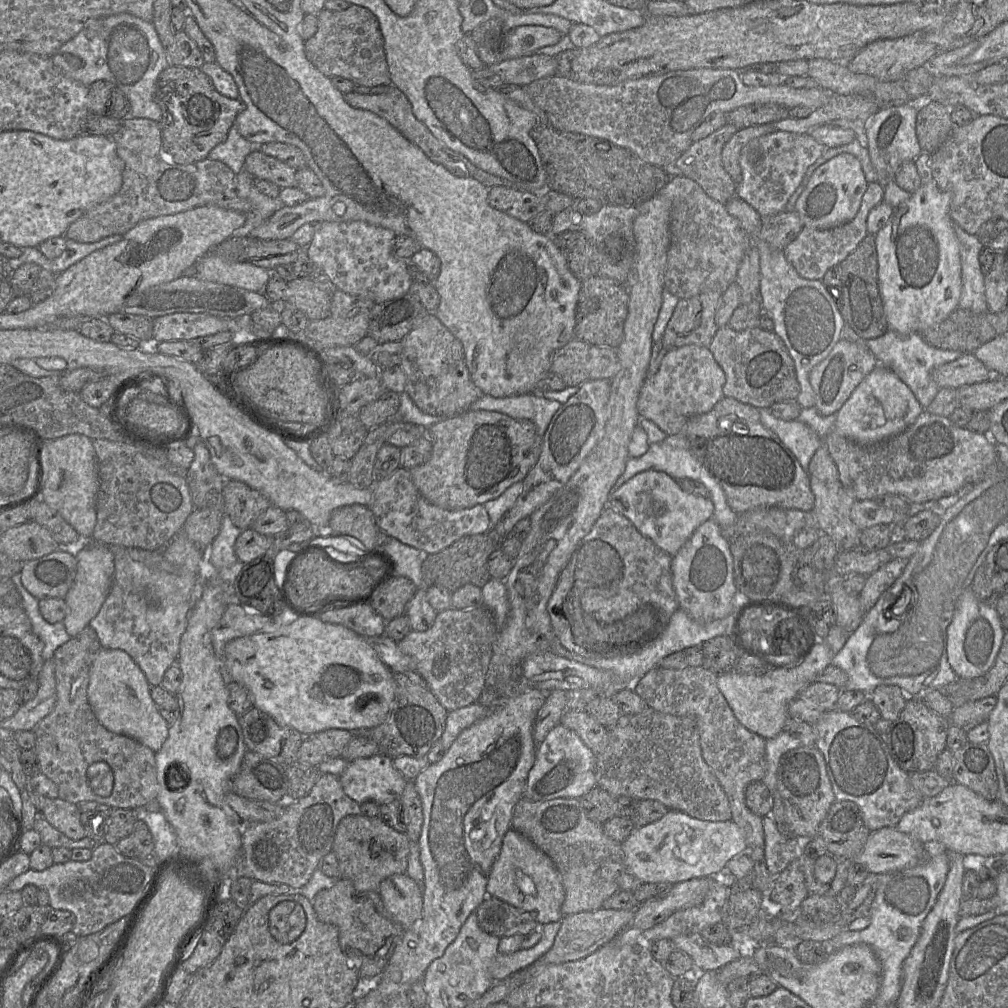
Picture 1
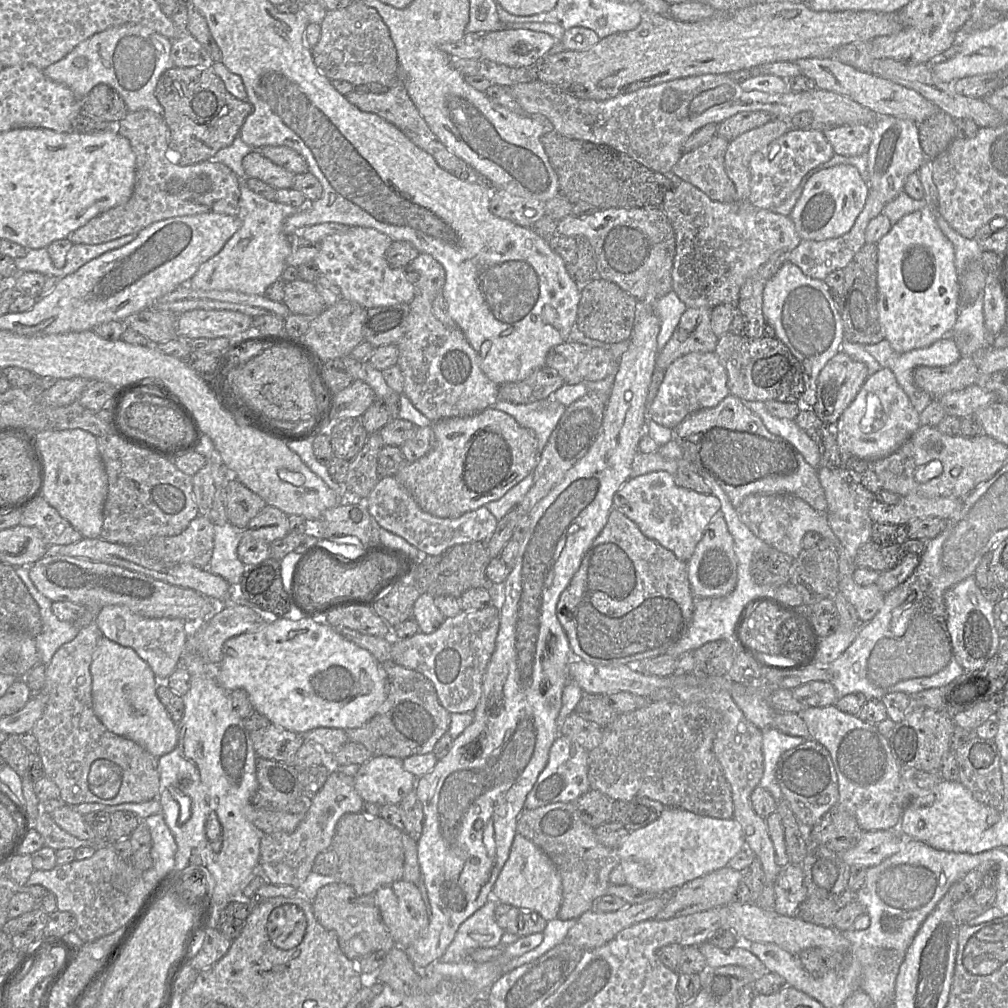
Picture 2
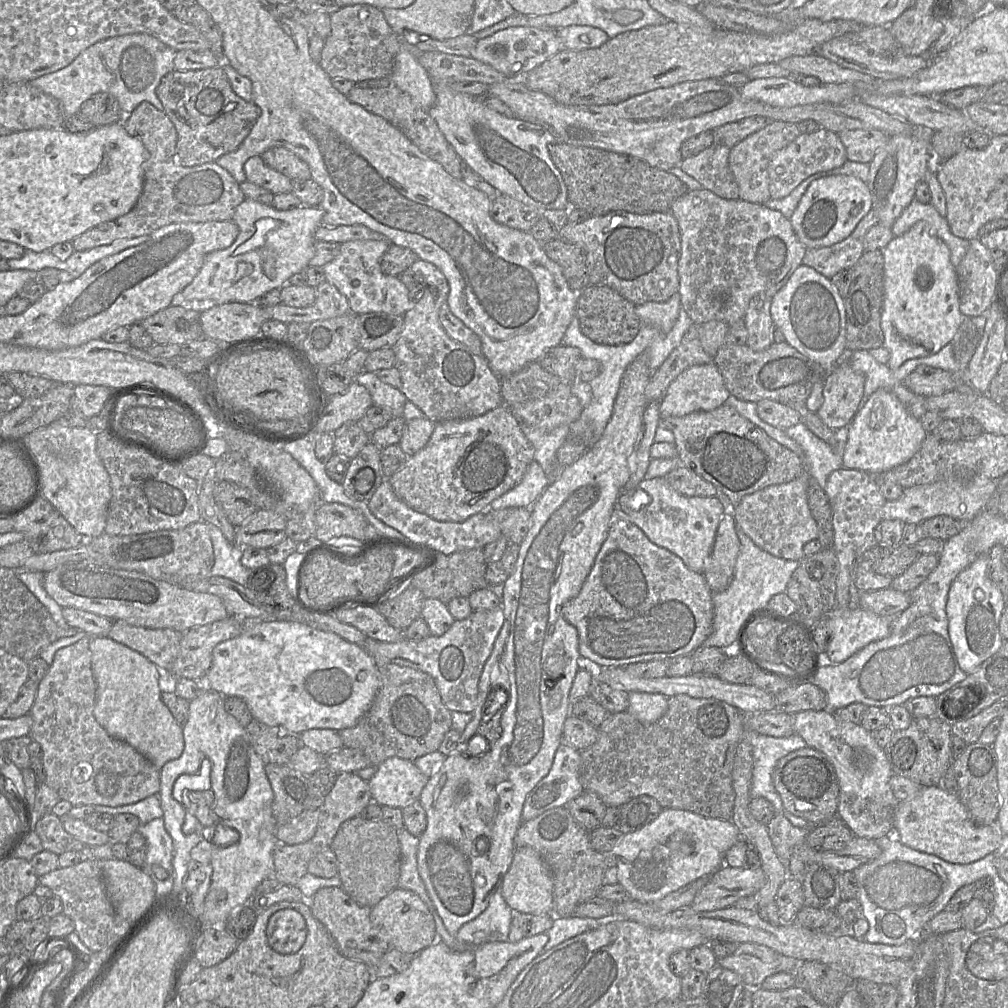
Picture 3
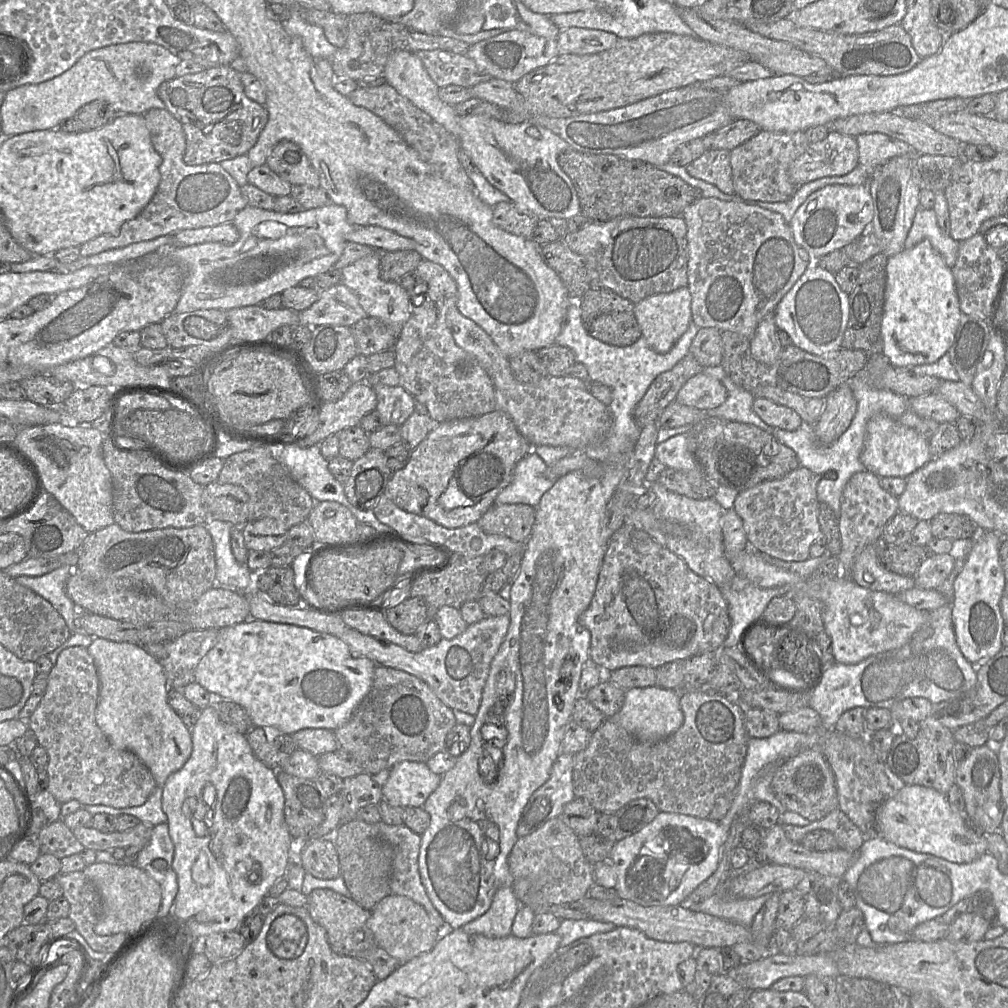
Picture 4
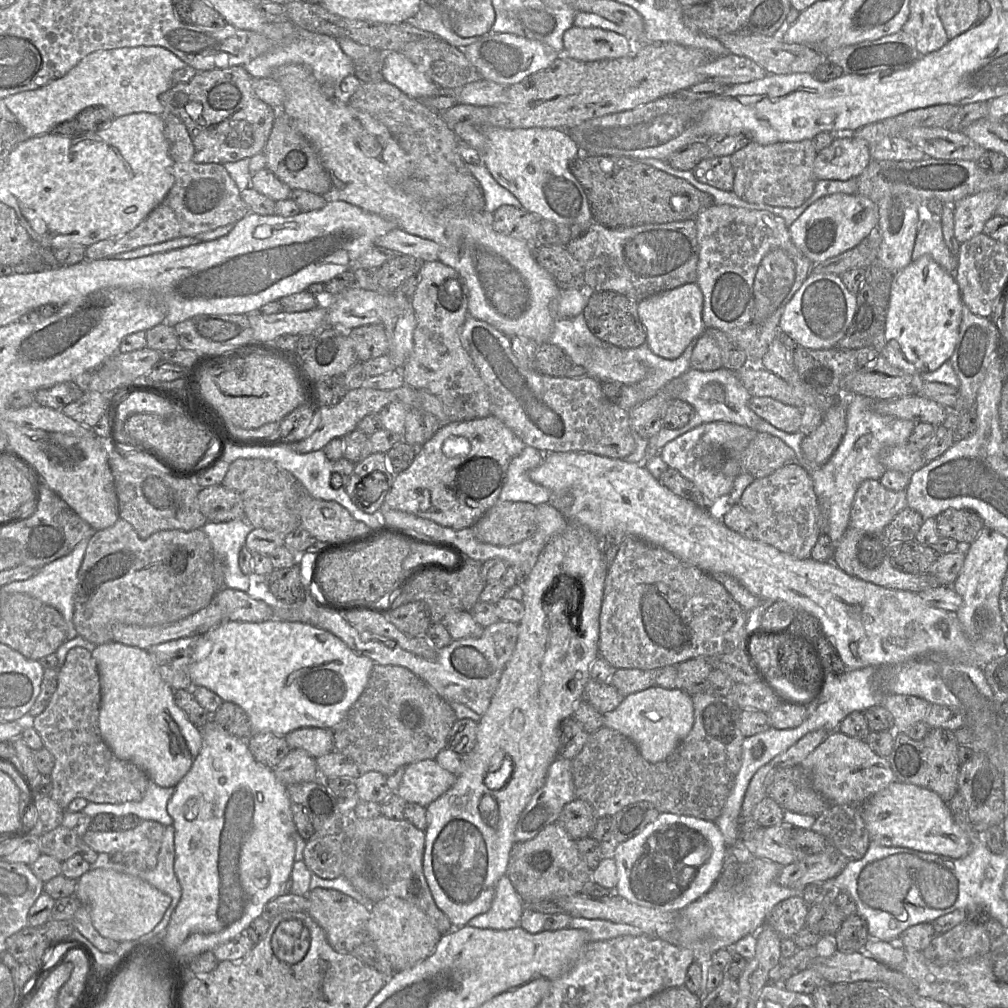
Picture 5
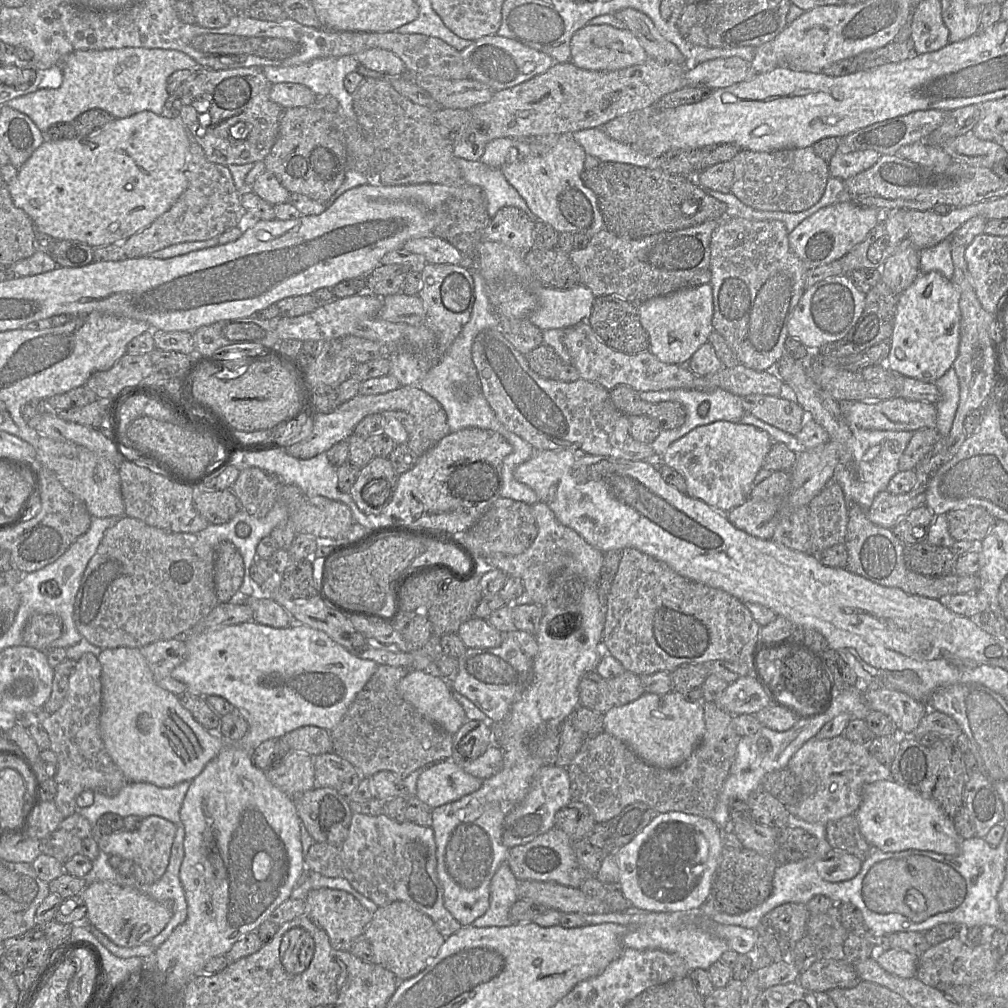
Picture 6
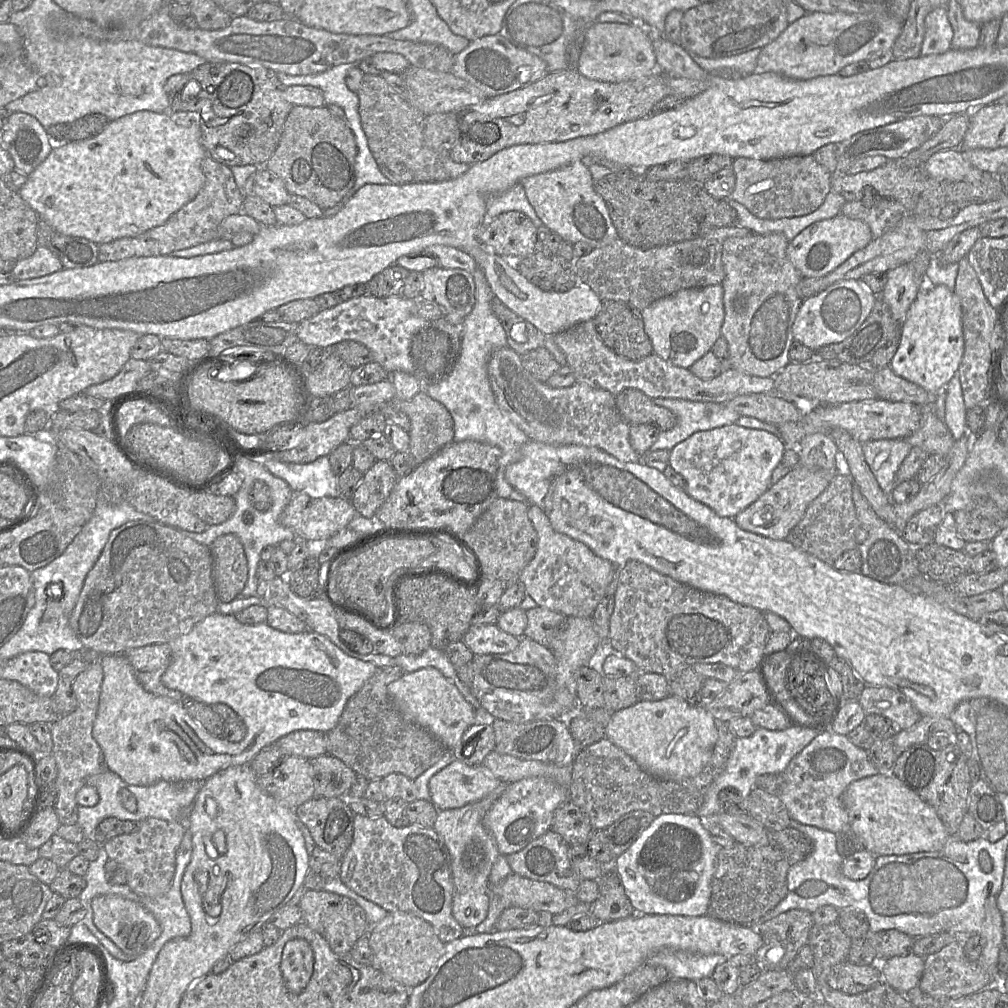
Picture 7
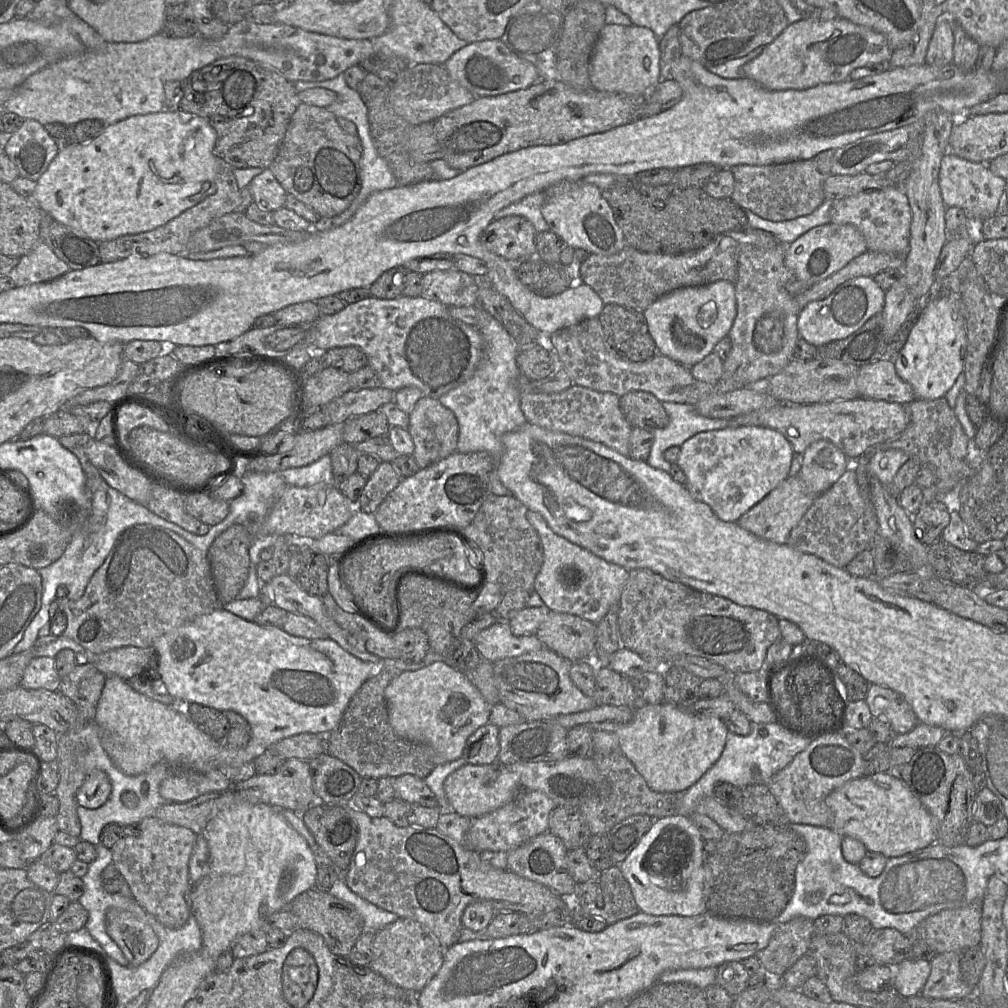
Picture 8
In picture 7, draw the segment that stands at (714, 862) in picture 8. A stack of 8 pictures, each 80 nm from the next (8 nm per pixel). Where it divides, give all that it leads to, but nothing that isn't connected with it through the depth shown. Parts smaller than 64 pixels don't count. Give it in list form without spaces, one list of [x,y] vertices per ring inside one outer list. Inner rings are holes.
[[[790,826],[769,831],[767,841],[760,845],[735,843],[732,847],[721,848],[706,915],[723,922],[757,928],[763,923],[763,917],[786,897],[789,868],[806,859],[813,848],[813,841],[807,835]]]

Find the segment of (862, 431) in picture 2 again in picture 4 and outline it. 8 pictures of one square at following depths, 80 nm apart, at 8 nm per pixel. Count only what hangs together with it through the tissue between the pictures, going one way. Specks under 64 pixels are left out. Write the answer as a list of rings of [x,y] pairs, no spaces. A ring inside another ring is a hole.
[[[884,414],[873,415],[867,423],[865,444],[860,456],[866,471],[882,477],[907,478],[932,459],[929,440],[914,428],[900,424]]]

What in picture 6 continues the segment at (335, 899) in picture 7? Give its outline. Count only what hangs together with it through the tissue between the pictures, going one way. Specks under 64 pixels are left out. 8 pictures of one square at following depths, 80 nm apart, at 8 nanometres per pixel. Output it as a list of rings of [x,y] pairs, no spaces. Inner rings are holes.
[[[312,889],[305,902],[306,914],[326,932],[331,946],[340,951],[349,951],[352,945],[363,937],[373,915],[351,894],[343,890]]]

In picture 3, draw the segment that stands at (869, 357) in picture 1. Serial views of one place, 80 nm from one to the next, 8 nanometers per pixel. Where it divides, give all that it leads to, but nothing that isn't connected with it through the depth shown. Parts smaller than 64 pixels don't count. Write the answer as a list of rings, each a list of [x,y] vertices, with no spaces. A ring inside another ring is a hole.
[[[846,359],[837,363],[823,384],[823,404],[817,411],[817,415],[822,422],[835,432],[839,428],[848,426],[860,409],[859,405],[864,393],[864,383],[864,376],[855,371]]]

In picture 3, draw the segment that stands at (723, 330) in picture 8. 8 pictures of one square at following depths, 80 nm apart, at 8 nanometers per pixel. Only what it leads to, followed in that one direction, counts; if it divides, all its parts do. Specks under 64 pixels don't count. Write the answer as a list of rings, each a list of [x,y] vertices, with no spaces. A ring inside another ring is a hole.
[[[675,293],[663,302],[650,301],[638,304],[635,307],[635,312],[642,324],[654,327],[666,334],[674,326],[680,309],[681,297],[678,293]]]

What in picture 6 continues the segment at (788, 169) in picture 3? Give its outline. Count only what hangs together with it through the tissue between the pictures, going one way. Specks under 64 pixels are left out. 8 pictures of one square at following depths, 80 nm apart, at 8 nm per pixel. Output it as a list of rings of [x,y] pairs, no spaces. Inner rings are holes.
[[[838,149],[827,162],[829,174],[844,181],[872,167],[880,156],[878,152],[872,150],[843,153]]]

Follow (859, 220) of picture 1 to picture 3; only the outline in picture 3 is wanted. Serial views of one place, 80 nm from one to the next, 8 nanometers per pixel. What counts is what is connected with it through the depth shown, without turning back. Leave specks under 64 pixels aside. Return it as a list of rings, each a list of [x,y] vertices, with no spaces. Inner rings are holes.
[[[871,210],[846,239],[827,247],[807,247],[803,264],[829,279],[841,270],[851,269],[864,253],[866,234],[877,223],[878,218],[874,210]]]

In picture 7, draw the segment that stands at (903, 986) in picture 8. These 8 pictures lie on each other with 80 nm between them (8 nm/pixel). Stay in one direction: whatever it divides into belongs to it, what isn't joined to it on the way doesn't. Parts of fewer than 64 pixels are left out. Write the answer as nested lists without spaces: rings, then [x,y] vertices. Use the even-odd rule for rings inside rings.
[[[911,953],[882,960],[879,967],[881,966],[883,982],[905,994],[919,986],[924,971],[924,959]]]

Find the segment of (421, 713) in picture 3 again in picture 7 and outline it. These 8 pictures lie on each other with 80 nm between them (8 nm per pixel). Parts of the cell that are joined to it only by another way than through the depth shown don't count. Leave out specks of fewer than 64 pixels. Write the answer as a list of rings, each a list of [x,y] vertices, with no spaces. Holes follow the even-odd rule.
[[[399,666],[378,668],[347,702],[337,725],[327,733],[328,754],[368,780],[400,773],[415,780],[436,764],[448,750],[426,729],[403,718],[390,698],[388,685],[405,674]]]

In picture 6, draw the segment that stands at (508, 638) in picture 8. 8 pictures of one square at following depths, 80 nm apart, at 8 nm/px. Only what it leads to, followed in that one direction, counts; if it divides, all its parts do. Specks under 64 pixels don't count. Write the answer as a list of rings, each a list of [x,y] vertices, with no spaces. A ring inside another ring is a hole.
[[[475,616],[460,625],[457,635],[467,648],[495,648],[502,643],[502,632]]]

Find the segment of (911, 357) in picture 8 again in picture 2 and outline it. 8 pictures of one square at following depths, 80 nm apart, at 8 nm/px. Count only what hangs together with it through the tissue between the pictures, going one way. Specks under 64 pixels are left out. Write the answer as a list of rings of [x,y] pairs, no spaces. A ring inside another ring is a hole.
[[[931,205],[903,216],[877,243],[878,312],[885,339],[898,352],[927,347],[951,336],[960,310],[960,284],[952,242],[939,228]]]

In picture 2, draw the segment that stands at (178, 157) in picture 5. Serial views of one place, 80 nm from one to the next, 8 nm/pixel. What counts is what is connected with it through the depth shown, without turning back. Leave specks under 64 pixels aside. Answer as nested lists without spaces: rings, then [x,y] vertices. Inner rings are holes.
[[[149,110],[128,112],[114,128],[130,142],[136,157],[133,193],[125,204],[103,212],[72,232],[68,237],[72,244],[96,245],[109,242],[128,234],[138,233],[155,222],[176,216],[210,212],[240,216],[240,178],[226,165],[211,160],[187,166],[176,164],[178,158],[175,159],[176,154],[174,155],[174,151],[169,148],[169,129],[163,116]]]

